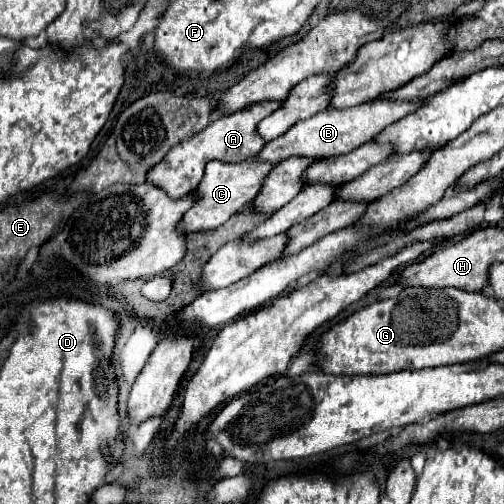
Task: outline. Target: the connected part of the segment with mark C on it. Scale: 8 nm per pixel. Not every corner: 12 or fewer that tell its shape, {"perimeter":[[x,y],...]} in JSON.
{"perimeter":[[207,163],[177,233],[209,231],[253,201],[271,167]]}

